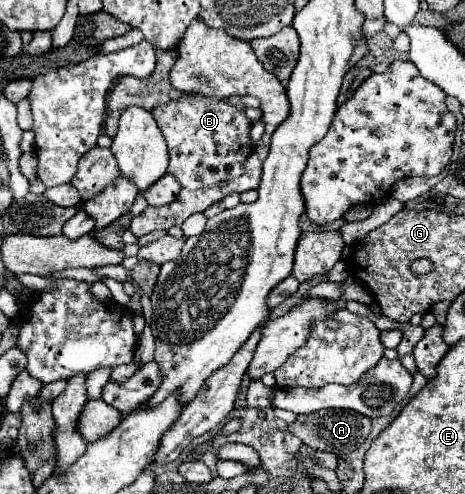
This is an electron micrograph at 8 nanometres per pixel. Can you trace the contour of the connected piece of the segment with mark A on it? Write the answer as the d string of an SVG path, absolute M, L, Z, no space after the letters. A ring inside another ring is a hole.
M321 410L315 414L301 414L297 420L289 426L289 430L307 446L321 452L333 452L337 456L345 456L359 448L369 432L371 432L371 420L359 412L353 410Z

